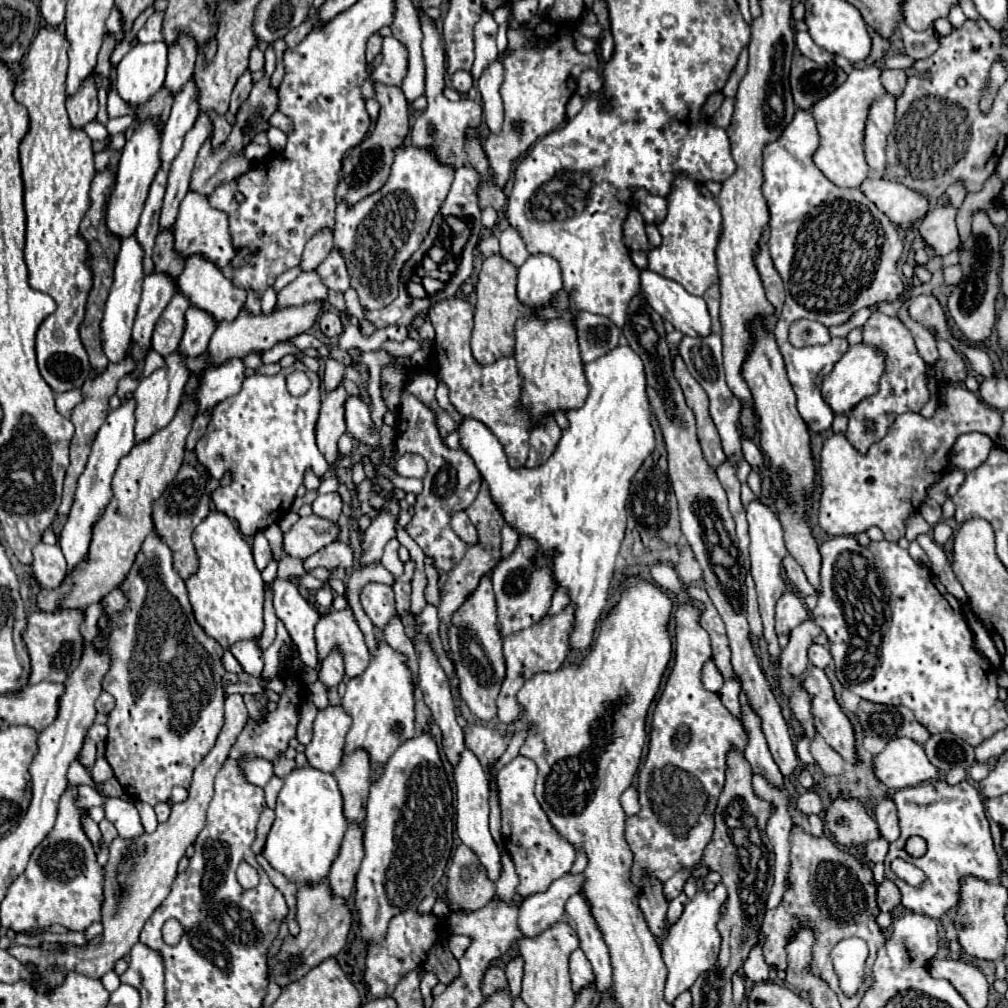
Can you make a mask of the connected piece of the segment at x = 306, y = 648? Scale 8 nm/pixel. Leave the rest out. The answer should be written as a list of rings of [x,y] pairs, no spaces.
[[[277,579],[273,583],[273,603],[277,617],[285,623],[291,639],[297,643],[301,661],[307,667],[317,665],[317,649],[315,649],[315,637],[313,627],[319,621],[319,613],[309,607],[305,597],[299,593],[297,583],[291,579]]]

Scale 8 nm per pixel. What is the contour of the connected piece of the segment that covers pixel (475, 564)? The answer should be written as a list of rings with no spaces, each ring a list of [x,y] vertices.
[[[485,481],[481,483],[481,489],[479,489],[475,501],[473,501],[465,511],[467,511],[471,523],[475,525],[475,529],[477,529],[477,533],[479,533],[479,547],[473,547],[473,549],[447,573],[447,579],[445,579],[443,587],[441,587],[441,601],[439,601],[439,605],[437,605],[437,611],[439,611],[439,635],[441,635],[441,645],[443,645],[443,649],[445,649],[445,653],[447,653],[447,657],[449,657],[451,661],[453,661],[453,655],[451,655],[451,651],[449,651],[449,635],[447,635],[447,633],[449,633],[449,627],[451,627],[451,617],[453,617],[455,611],[459,611],[459,607],[465,603],[465,599],[469,599],[469,595],[475,593],[475,589],[477,589],[481,577],[489,575],[489,573],[495,569],[495,565],[499,563],[499,559],[501,559],[501,529],[503,529],[503,525],[505,525],[505,519],[503,519],[501,511],[497,509],[497,505],[493,503],[491,493],[489,493],[489,487],[487,487]]]

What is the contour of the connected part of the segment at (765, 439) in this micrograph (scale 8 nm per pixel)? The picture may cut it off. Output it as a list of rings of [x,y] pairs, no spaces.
[[[755,323],[755,347],[751,349],[751,355],[747,357],[747,363],[743,363],[743,377],[753,393],[755,413],[757,413],[759,431],[761,431],[761,449],[767,455],[771,467],[777,467],[785,475],[785,481],[787,481],[787,485],[781,487],[775,499],[779,521],[785,531],[787,551],[803,567],[809,583],[819,591],[821,555],[819,555],[817,543],[811,535],[811,529],[805,517],[805,511],[809,509],[809,493],[815,481],[815,465],[811,459],[809,431],[797,410],[795,393],[787,379],[785,365],[779,355],[775,337],[769,335],[765,327],[759,327],[759,323]]]

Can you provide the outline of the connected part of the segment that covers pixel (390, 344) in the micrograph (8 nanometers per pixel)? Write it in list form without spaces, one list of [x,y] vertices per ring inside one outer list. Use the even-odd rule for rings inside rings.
[[[405,339],[403,343],[395,343],[395,341],[387,341],[381,345],[383,349],[387,349],[391,355],[395,357],[411,357],[417,349],[419,349],[419,343],[413,341],[413,339]]]

